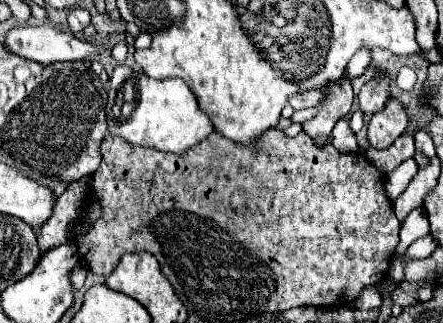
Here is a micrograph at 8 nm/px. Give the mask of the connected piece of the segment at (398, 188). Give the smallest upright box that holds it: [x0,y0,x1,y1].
[385,159,417,201]

